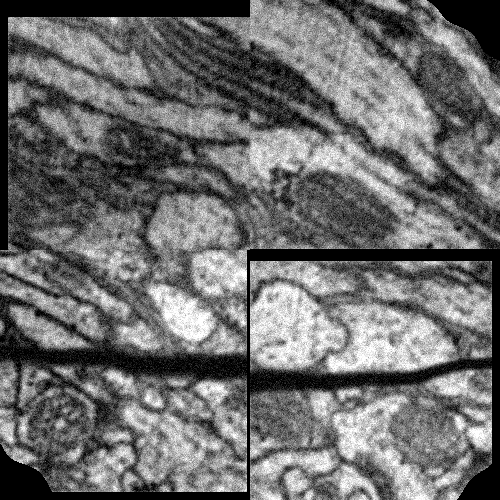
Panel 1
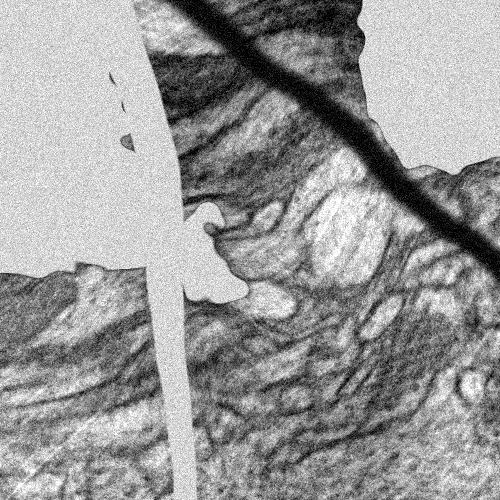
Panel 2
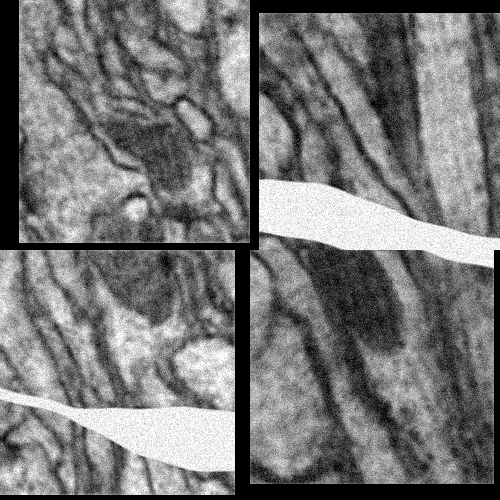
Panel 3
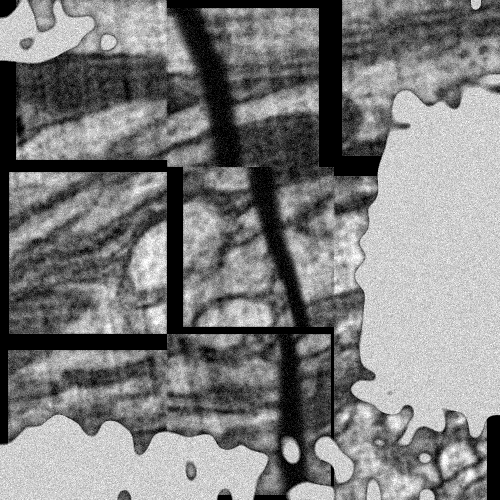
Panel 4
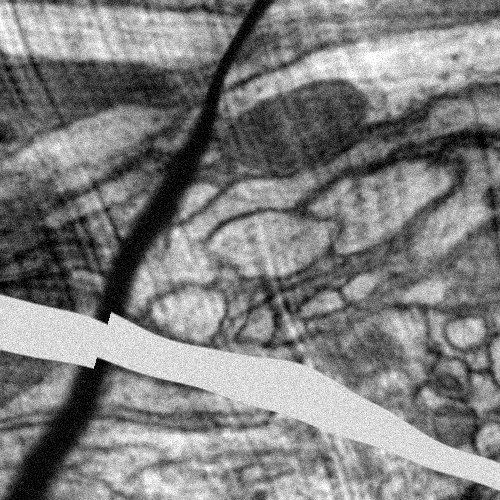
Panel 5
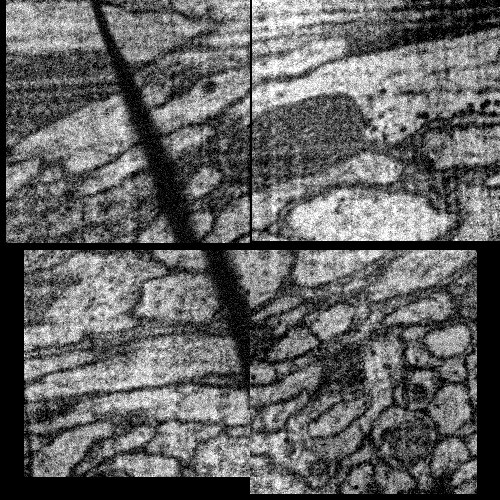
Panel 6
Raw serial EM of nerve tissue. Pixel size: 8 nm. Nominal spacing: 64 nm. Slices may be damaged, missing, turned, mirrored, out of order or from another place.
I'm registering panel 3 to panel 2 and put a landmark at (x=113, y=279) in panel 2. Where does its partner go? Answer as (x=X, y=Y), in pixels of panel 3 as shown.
(x=163, y=353)

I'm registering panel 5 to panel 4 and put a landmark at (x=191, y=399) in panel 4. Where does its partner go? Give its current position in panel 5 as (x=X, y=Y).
(x=154, y=416)

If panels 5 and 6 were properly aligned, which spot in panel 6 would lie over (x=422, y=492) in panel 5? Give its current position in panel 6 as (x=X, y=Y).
(x=383, y=484)

